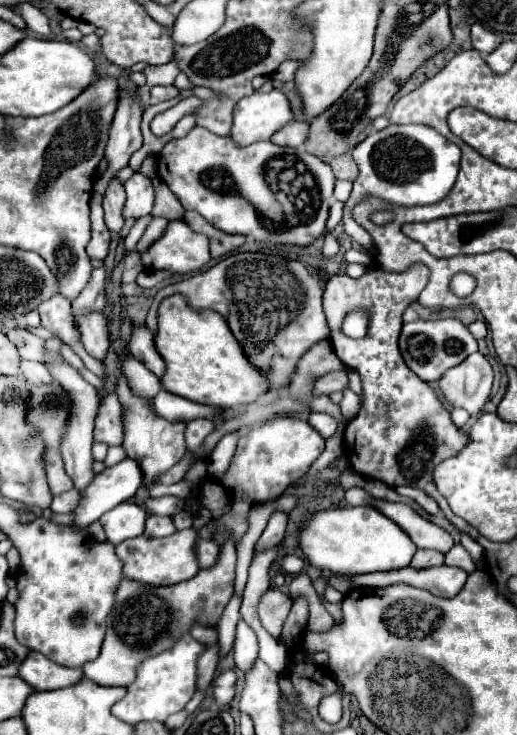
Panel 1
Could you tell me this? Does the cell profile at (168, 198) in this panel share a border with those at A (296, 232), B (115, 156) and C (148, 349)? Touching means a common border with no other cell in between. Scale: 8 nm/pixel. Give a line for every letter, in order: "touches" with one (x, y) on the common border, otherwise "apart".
A: touches (172, 192)
B: apart
C: apart

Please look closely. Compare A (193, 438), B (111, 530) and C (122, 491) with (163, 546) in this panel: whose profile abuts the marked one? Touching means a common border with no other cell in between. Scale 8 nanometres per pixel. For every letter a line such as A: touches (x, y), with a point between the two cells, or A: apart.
A: apart
B: touches (129, 538)
C: apart

